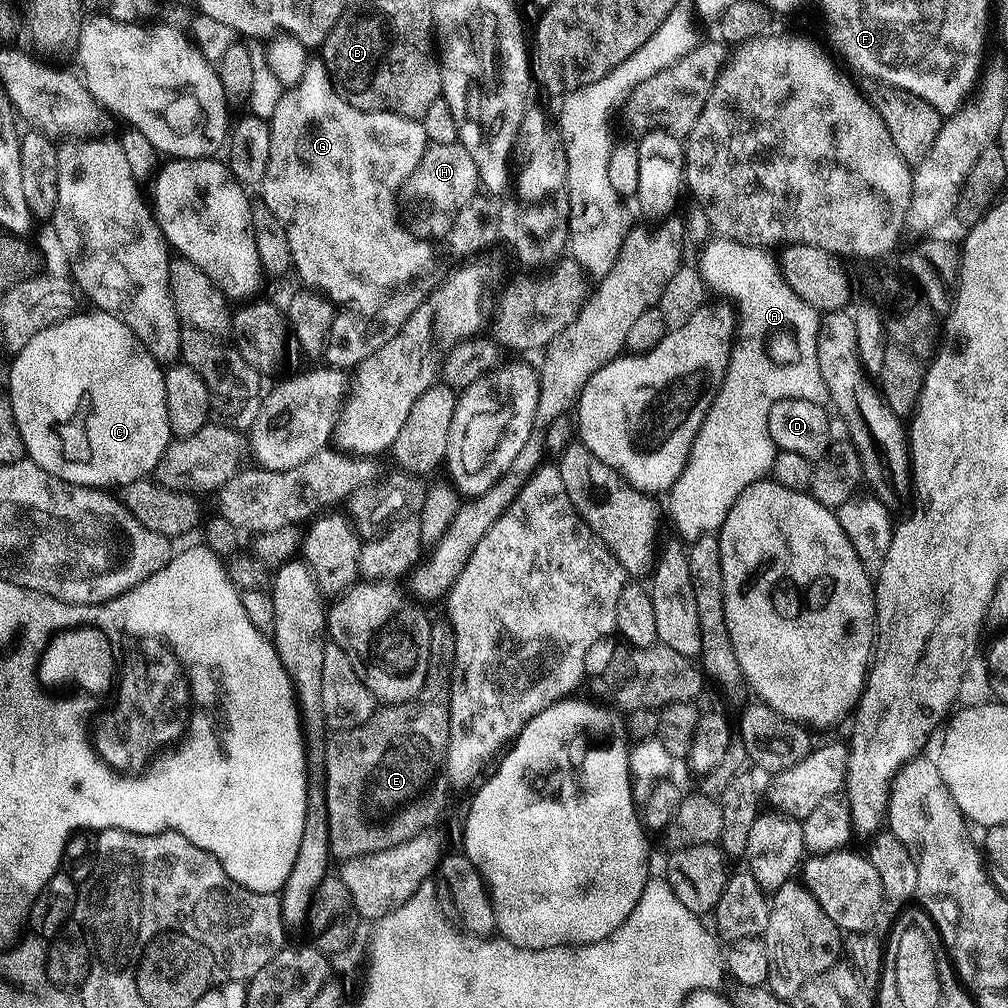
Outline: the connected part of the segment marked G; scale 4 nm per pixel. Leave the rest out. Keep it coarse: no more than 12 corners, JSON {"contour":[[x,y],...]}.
{"contour":[[323,59],[283,91],[259,199],[295,275],[372,314],[424,276],[400,221],[423,123]]}

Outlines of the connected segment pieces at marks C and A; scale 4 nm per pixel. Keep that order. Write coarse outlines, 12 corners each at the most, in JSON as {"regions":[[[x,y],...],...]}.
{"regions":[[[77,311],[11,357],[27,459],[83,488],[151,477],[165,369]],[[705,246],[738,305],[726,378],[666,496],[685,542],[719,533],[774,402],[827,405],[820,316],[763,247]]]}

